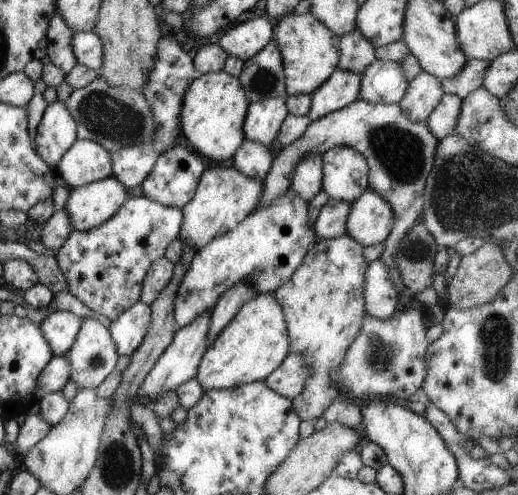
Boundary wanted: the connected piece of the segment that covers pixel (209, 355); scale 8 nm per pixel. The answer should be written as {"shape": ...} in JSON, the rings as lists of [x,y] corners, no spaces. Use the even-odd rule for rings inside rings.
{"shape":[[[272,293],[254,294],[253,298],[238,310],[232,321],[218,334],[216,341],[208,346],[196,374],[197,381],[200,381],[204,391],[235,388],[255,381],[264,381],[280,367],[284,358],[291,352],[290,342],[283,306],[277,302]]]}

